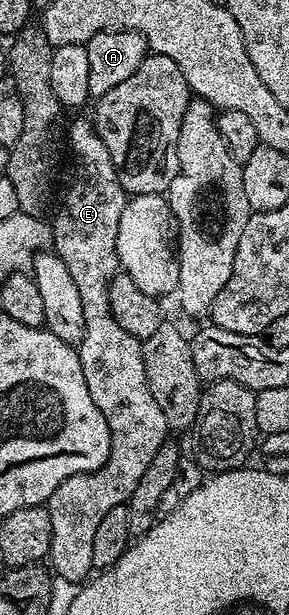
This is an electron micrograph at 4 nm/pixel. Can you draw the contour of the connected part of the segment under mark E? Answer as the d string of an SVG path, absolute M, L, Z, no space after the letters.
M78 118L70 126L66 132L68 141L68 148L72 152L72 178L70 184L64 194L62 205L58 208L58 213L54 216L54 224L52 220L52 251L54 255L61 258L64 266L68 270L68 274L72 274L72 282L76 282L76 291L79 292L80 298L84 302L84 338L76 345L76 351L82 369L84 370L84 382L88 386L88 394L92 394L92 402L96 402L96 406L100 410L100 414L104 414L104 418L108 422L108 430L110 431L110 453L108 460L95 472L85 472L84 474L76 474L72 478L68 478L64 482L60 482L60 486L56 486L56 490L46 501L44 507L48 510L48 518L52 518L52 546L50 547L50 554L48 557L49 567L52 569L53 575L59 580L72 580L75 582L82 582L87 579L95 571L94 563L92 562L92 541L96 530L100 526L104 514L108 514L108 510L112 510L116 506L126 504L130 499L132 490L136 490L140 478L144 474L144 470L148 470L149 464L152 462L156 450L160 450L162 444L167 443L168 429L166 427L166 419L164 418L164 410L160 410L160 406L156 402L156 398L152 398L152 390L148 386L148 378L144 374L144 358L142 357L142 341L138 340L132 334L128 334L128 330L124 330L120 326L120 322L116 322L116 318L112 318L112 310L108 306L108 286L112 282L114 276L119 275L120 265L118 263L118 255L116 254L116 234L120 230L120 214L124 214L124 206L128 199L127 193L119 184L118 175L115 172L115 167L112 166L111 155L108 154L107 147L104 142L100 141L99 134L94 129L93 121L91 119Z

